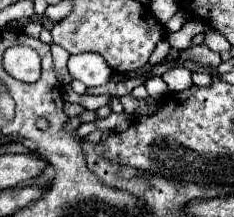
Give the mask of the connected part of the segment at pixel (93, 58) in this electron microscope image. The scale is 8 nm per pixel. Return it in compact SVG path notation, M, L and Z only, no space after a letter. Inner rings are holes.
M80 53L70 55L68 71L72 79L82 81L86 87L100 87L106 85L112 77L112 69L98 53Z

